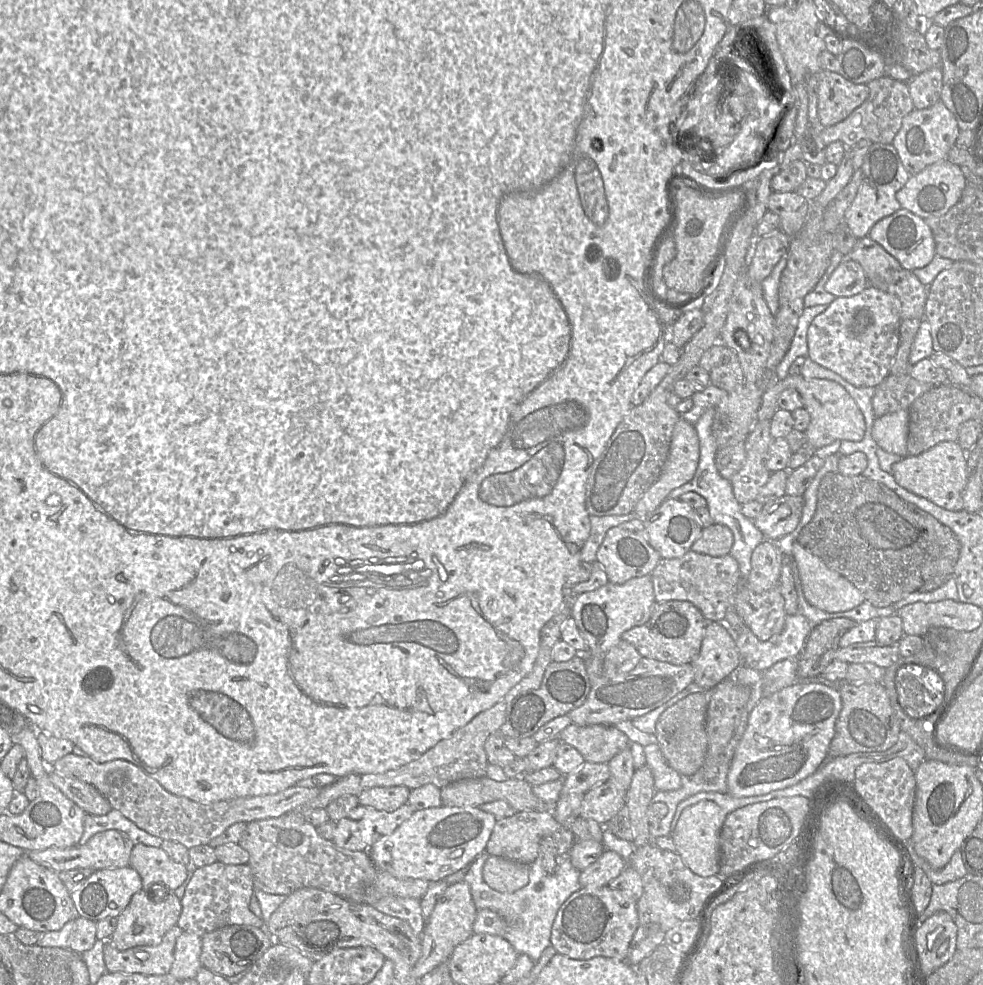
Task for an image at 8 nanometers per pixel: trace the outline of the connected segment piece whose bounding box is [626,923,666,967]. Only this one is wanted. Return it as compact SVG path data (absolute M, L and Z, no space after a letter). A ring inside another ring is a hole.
M656 923L639 925L630 942L626 961L633 967L665 943L665 933Z

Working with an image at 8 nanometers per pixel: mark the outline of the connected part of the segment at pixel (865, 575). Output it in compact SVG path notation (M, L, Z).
M839 472L828 473L823 477L818 488L817 509L815 515L802 529L797 541L805 550L820 558L829 569L851 582L863 594L866 601L878 608L894 605L910 593L918 591L929 579L938 576L951 576L960 554L960 543L956 535L949 527L939 522L932 515L921 510L914 504L905 501L893 490L880 482L871 480L862 474L856 476L844 476Z

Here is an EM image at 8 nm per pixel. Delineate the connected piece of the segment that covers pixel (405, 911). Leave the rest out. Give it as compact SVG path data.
M387 896L370 905L383 914L406 921L415 935L421 937L426 923L422 915L421 899Z

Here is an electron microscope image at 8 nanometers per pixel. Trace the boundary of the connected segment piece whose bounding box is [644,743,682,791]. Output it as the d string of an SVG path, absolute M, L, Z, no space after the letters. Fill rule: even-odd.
M658 743L644 747L646 765L651 769L656 791L673 791L682 786L681 775L666 762Z

